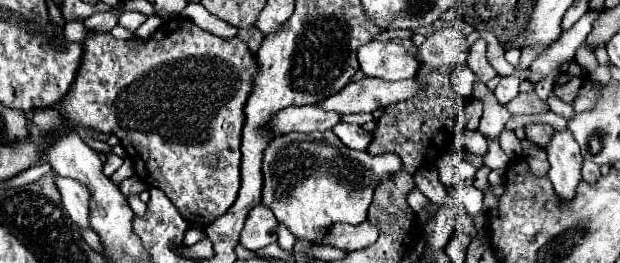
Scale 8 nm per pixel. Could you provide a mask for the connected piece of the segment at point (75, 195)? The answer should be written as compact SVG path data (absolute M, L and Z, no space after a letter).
M56 177L58 191L62 195L62 203L70 215L70 219L80 229L90 229L90 191L76 179Z

